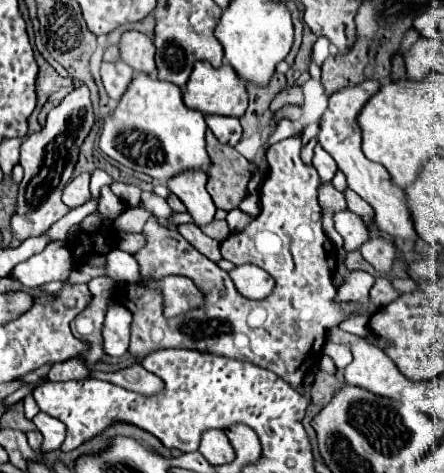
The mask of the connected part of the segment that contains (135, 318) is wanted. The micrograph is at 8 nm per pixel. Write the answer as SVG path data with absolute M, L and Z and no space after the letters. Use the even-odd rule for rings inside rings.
M300 137L284 139L268 149L270 169L260 193L262 213L246 229L228 235L222 243L224 259L234 265L254 263L274 277L276 285L266 299L250 301L240 297L228 273L202 253L196 253L176 229L160 225L156 217L146 221L142 229L146 245L134 253L140 265L140 279L124 283L114 293L132 313L130 353L134 357L146 357L164 347L196 349L250 361L274 371L292 387L302 385L302 377L320 357L328 331L342 321L342 309L334 303L336 289L332 285L332 273L338 263L334 247L322 231L322 213L318 205L320 177L314 167L302 163L300 151ZM166 275L184 275L192 279L204 295L204 305L180 317L166 319L162 293L150 287L150 281Z

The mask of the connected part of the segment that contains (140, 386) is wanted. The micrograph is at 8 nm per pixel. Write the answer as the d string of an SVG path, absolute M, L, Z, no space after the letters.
M139 363L114 372L92 371L90 377L114 383L118 387L124 387L128 391L136 391L142 395L156 395L164 389L164 383L156 375L148 373Z

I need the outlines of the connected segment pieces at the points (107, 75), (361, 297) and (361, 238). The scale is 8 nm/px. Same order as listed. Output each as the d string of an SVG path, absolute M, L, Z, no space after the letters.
M122 61L102 63L100 77L108 97L118 101L120 93L124 93L124 89L128 87L128 81L132 81L132 69L128 69L128 65L124 65Z
M338 265L338 273L346 277L346 283L338 289L336 301L366 301L374 285L374 277L364 271L350 271L344 265Z
M338 211L334 215L334 227L344 239L344 249L346 251L356 251L364 241L368 241L368 229L364 227L362 219L354 215L352 211Z

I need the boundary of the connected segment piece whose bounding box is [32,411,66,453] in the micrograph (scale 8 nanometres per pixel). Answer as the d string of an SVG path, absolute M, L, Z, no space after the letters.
M38 413L34 419L34 425L42 431L44 435L44 441L40 445L40 451L42 453L50 453L50 451L56 451L60 449L62 441L64 441L64 435L66 435L66 429L64 429L64 423L62 421L56 421L54 417L46 415L46 413Z

